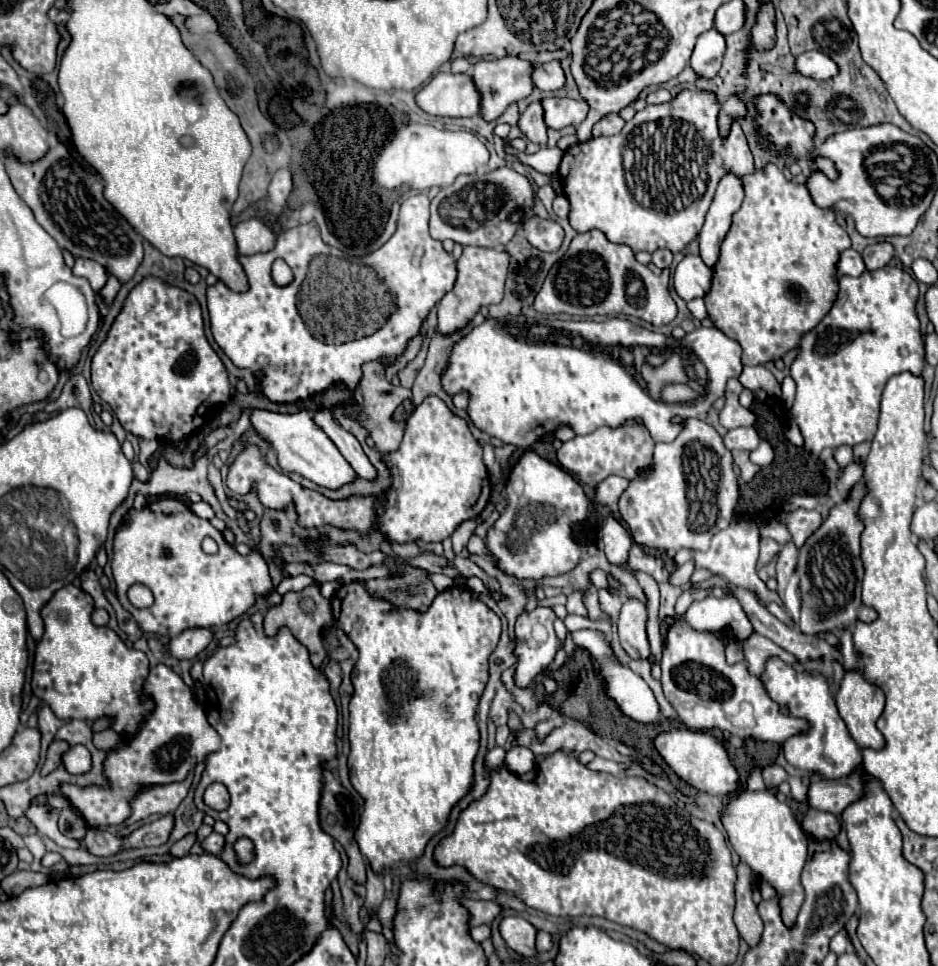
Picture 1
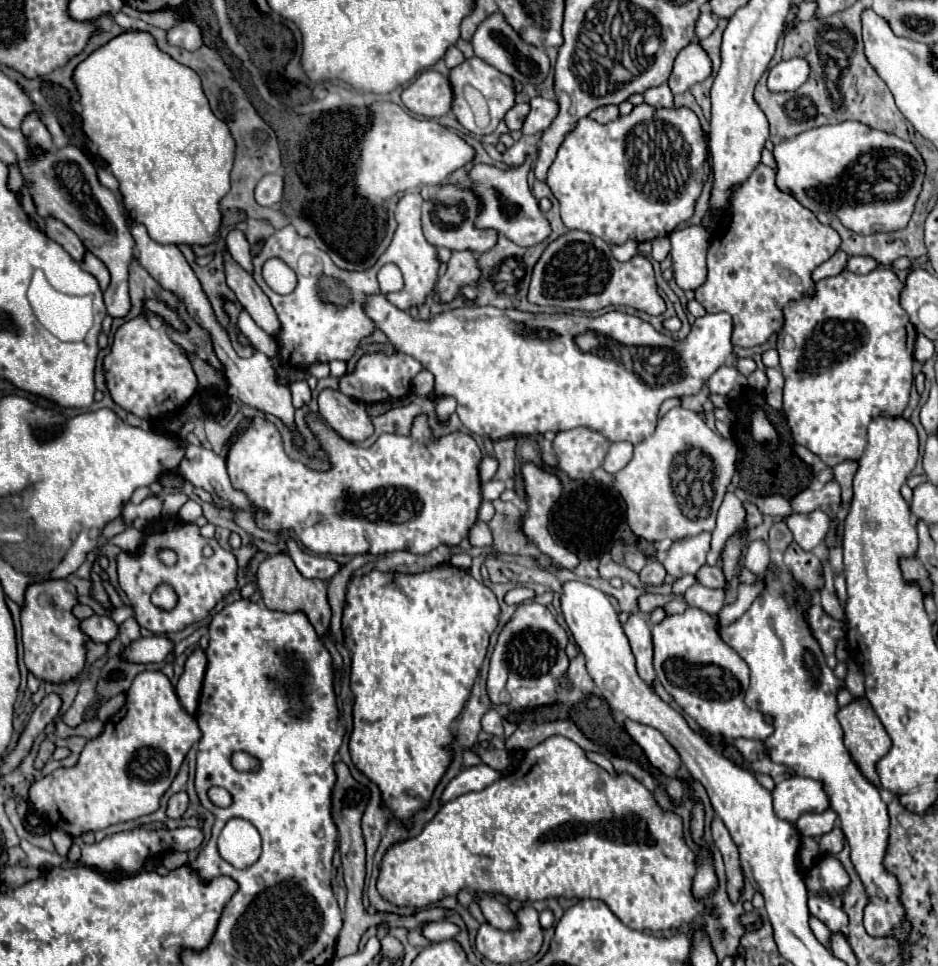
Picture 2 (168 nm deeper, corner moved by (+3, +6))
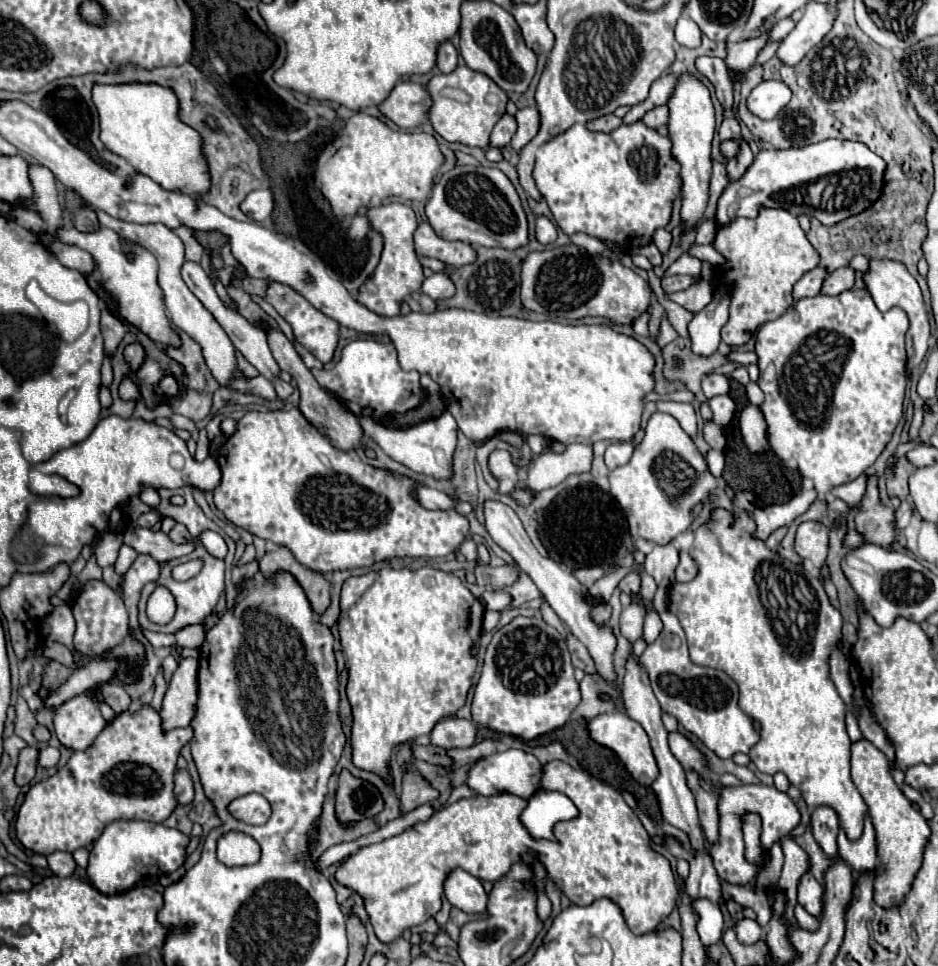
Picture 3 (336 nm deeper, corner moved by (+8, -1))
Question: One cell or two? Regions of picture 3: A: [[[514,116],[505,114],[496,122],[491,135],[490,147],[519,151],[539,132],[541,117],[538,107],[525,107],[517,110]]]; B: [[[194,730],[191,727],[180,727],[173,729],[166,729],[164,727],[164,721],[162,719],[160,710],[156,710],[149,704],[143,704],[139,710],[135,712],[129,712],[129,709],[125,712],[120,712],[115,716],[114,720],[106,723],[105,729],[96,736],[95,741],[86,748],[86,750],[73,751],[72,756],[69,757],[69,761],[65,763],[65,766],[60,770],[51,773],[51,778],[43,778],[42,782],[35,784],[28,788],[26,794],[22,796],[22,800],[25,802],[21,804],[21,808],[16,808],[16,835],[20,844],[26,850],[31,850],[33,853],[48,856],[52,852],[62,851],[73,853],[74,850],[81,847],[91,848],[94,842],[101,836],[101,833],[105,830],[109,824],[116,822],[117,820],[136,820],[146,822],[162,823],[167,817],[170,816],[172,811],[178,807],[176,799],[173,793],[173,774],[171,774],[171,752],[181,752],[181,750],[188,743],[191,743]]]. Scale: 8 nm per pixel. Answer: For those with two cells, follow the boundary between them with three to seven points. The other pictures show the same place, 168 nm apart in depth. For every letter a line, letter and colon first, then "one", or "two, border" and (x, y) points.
A: two, border (514, 115), (516, 130), (510, 140), (509, 147)
B: one

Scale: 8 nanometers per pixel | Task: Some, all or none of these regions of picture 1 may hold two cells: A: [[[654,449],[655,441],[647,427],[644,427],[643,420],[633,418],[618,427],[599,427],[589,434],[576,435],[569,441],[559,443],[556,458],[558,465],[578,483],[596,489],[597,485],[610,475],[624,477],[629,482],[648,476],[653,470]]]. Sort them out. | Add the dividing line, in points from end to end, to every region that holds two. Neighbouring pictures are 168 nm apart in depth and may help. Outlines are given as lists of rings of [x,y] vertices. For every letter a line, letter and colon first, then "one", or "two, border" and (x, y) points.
A: one

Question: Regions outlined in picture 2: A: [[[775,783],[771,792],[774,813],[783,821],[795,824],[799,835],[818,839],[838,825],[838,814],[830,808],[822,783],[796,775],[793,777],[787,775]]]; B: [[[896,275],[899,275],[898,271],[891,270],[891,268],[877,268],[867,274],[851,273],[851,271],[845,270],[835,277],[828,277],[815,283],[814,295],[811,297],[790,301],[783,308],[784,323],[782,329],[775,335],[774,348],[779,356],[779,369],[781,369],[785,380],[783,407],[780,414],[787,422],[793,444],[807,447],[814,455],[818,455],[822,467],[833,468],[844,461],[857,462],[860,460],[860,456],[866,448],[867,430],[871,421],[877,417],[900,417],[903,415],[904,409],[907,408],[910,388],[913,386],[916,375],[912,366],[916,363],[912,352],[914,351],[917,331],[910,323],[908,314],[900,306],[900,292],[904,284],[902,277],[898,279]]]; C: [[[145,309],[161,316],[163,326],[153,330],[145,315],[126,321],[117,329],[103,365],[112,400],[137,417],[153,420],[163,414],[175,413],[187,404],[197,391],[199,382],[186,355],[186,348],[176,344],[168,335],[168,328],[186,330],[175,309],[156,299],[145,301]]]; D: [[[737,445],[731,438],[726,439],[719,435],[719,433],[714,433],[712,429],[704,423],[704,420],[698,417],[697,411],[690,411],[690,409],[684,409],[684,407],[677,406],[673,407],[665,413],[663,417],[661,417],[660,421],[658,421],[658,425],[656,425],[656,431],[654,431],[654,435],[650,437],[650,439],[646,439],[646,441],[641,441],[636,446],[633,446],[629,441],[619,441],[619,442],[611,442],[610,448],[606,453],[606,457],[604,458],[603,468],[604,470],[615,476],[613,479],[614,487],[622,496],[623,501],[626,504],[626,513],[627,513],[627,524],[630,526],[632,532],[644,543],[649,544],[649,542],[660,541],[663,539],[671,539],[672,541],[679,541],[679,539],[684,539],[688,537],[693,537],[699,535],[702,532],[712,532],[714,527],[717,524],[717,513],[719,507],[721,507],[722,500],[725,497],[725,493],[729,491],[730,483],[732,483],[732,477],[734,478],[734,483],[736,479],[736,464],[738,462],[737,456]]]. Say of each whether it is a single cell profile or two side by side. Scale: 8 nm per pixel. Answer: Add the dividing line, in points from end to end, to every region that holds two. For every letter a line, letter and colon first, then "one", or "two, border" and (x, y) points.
A: two, border (829, 808), (821, 812), (805, 812), (795, 821), (795, 824)
B: one
C: one
D: two, border (634, 446), (628, 462), (618, 472), (613, 474)

